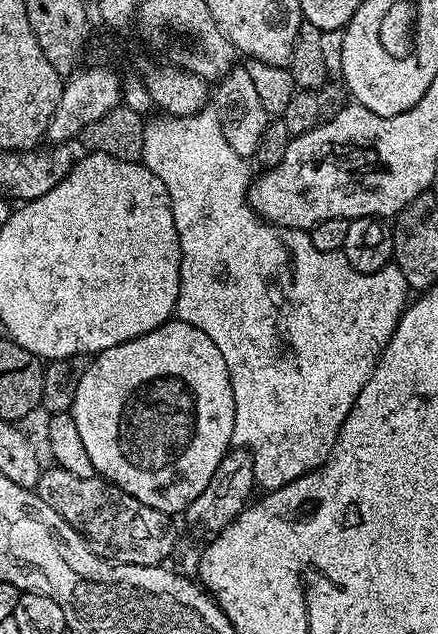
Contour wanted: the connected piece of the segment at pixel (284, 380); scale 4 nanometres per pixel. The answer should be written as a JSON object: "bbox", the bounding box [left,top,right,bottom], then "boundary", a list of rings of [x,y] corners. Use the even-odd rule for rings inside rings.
{"bbox":[141,108,409,491],"boundary":[[[214,108],[202,109],[197,115],[188,117],[159,115],[156,118],[156,121],[148,120],[143,130],[141,161],[149,171],[153,171],[153,175],[157,175],[157,179],[165,183],[173,207],[173,219],[177,223],[181,271],[179,272],[179,294],[174,316],[178,320],[205,331],[205,335],[209,335],[209,339],[217,343],[217,351],[221,351],[225,359],[225,367],[229,367],[229,383],[233,387],[233,403],[235,404],[233,438],[240,446],[249,450],[256,486],[263,491],[279,489],[282,485],[293,483],[293,479],[318,469],[327,460],[332,447],[335,446],[335,440],[339,438],[345,419],[351,414],[357,395],[361,395],[361,387],[369,383],[369,375],[373,375],[383,348],[389,343],[397,327],[399,316],[409,304],[407,280],[393,263],[376,273],[359,273],[348,263],[341,251],[337,253],[317,251],[317,247],[313,247],[308,230],[286,229],[283,225],[272,225],[260,220],[249,200],[249,190],[253,184],[253,173],[251,177],[251,169],[247,166],[250,164],[244,158],[239,157],[237,151],[229,147],[229,143],[225,143],[225,135],[221,135],[221,127]]]}

